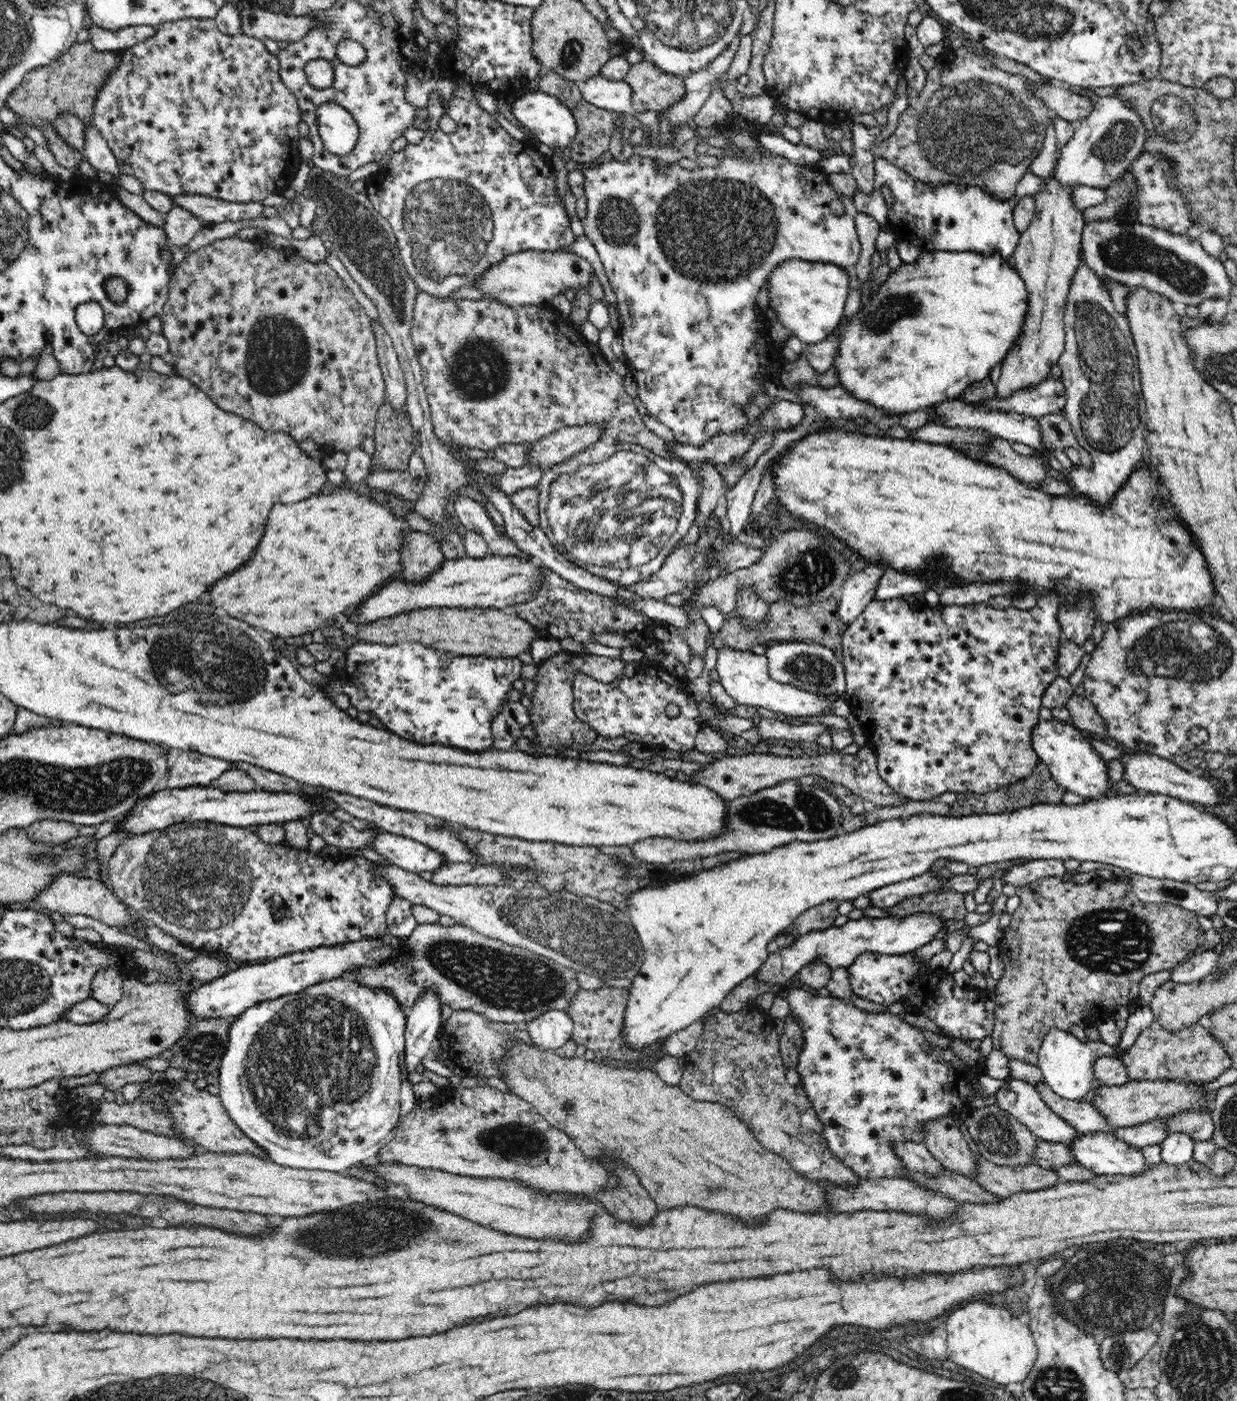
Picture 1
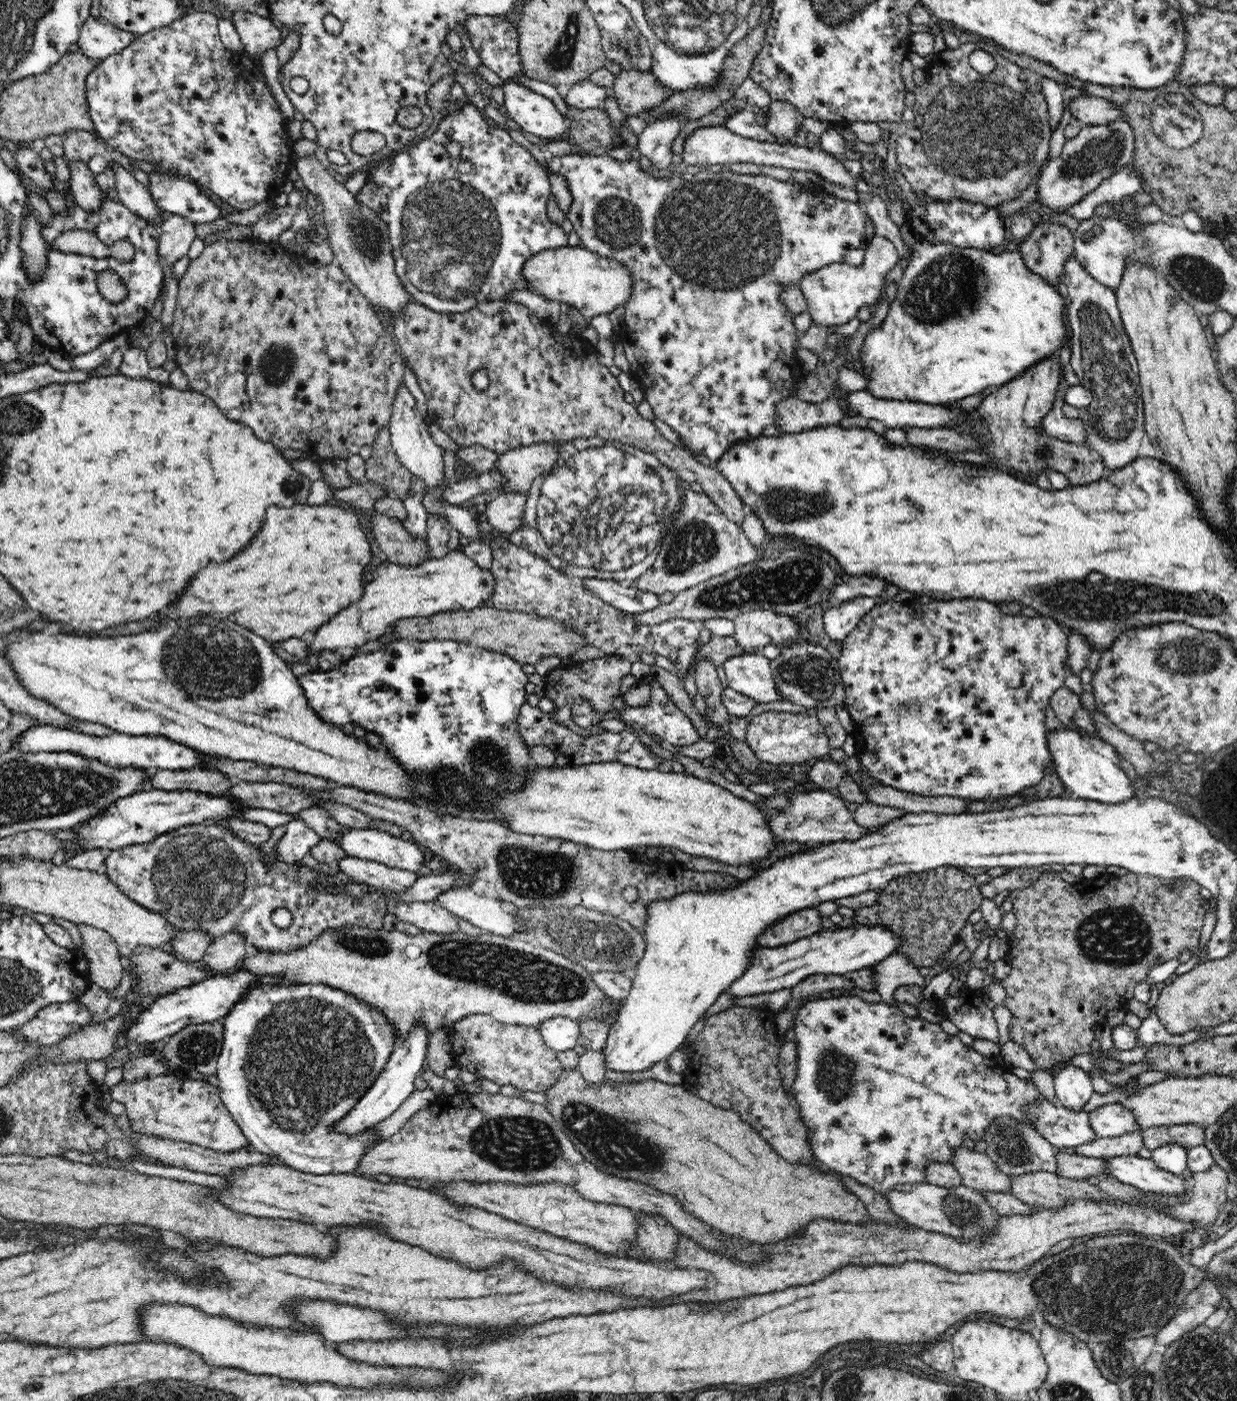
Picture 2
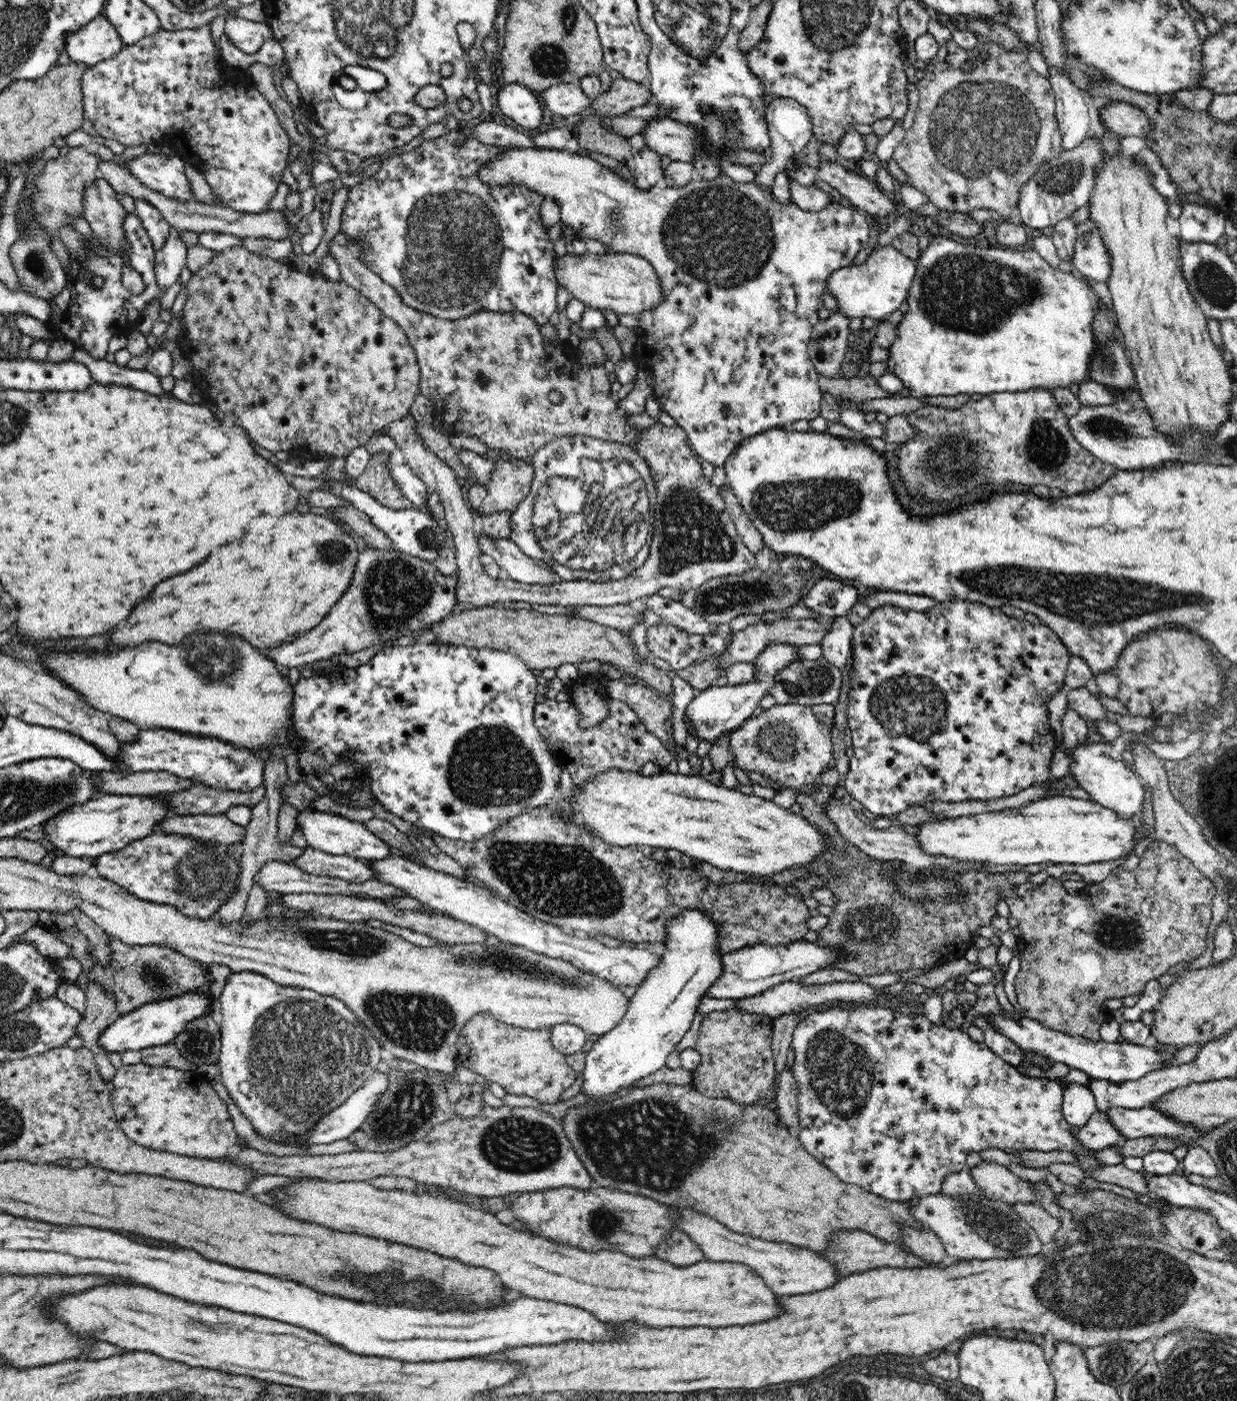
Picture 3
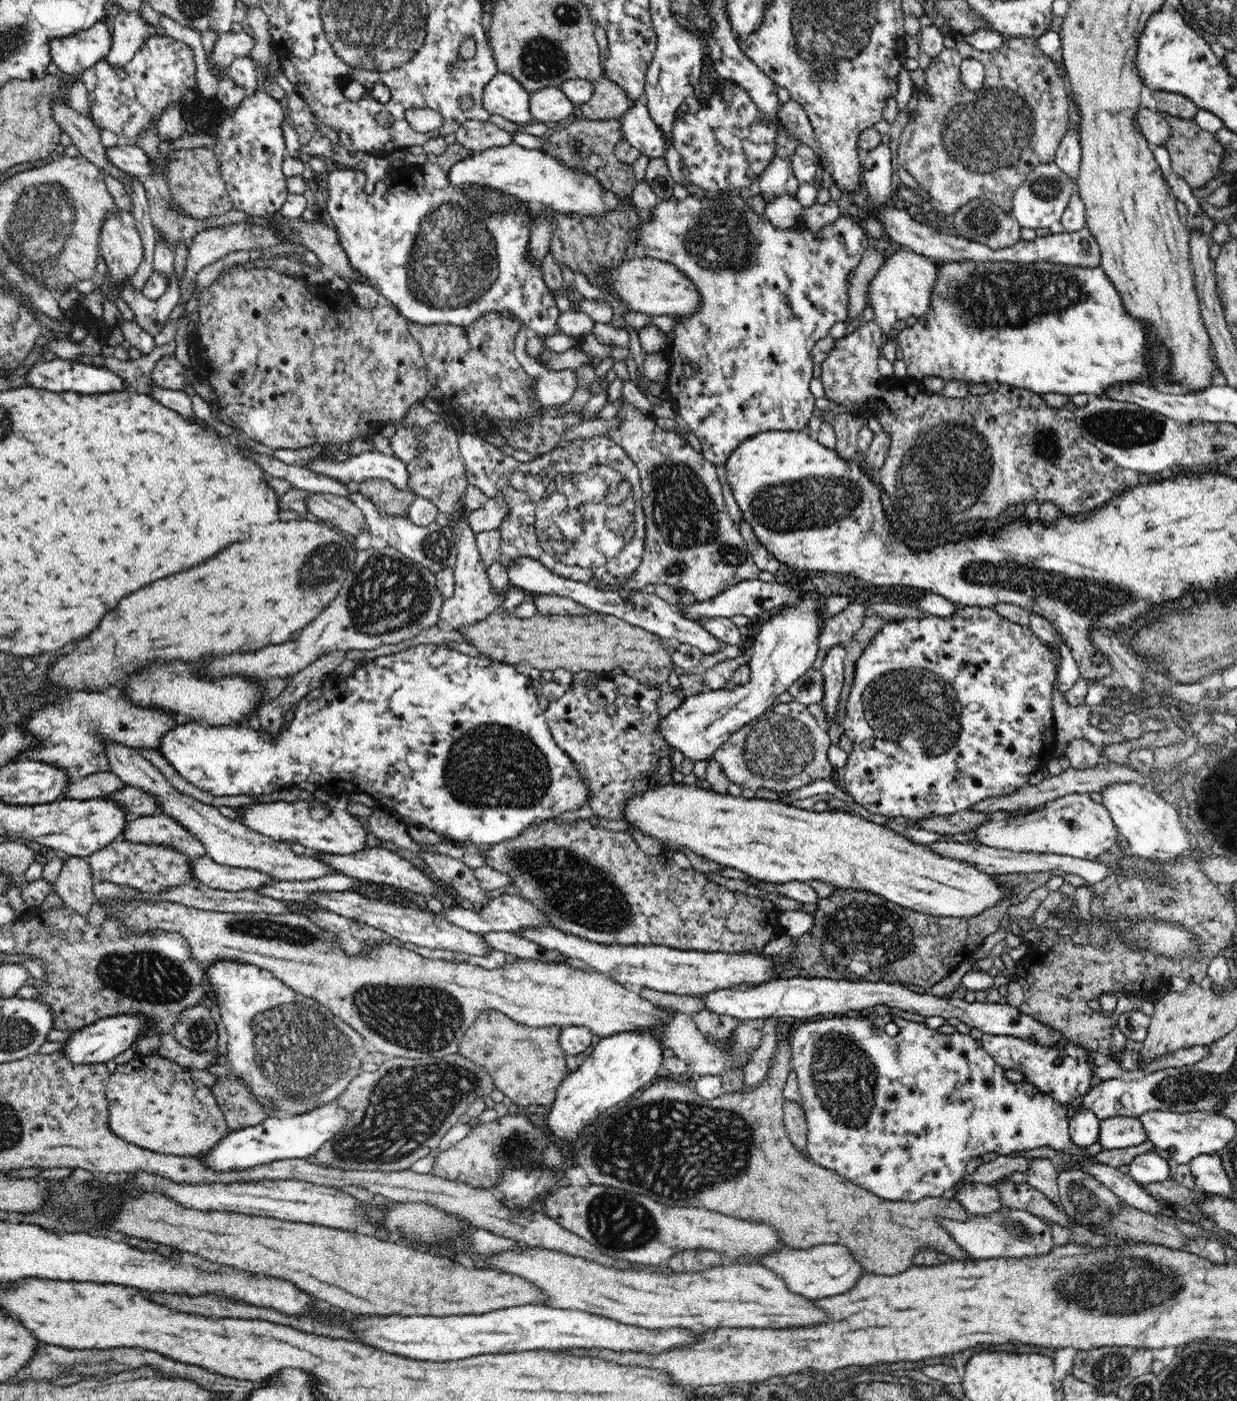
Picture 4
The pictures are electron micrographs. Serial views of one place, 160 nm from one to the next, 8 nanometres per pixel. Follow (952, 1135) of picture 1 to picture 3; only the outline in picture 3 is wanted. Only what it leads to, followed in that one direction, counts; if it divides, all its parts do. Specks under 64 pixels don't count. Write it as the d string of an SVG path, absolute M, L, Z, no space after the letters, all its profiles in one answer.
M982 1161L968 1170L983 1196L1009 1205L1038 1203L1030 1181L1022 1180L1003 1165Z

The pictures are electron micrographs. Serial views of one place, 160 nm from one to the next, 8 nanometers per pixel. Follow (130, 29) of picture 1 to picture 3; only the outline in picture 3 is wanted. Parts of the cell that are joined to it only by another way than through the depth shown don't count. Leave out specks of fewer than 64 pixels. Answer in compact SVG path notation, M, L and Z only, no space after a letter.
M104 15L97 16L91 23L85 24L78 32L64 36L64 50L71 62L81 62L88 67L116 56L124 48L122 37L108 22Z

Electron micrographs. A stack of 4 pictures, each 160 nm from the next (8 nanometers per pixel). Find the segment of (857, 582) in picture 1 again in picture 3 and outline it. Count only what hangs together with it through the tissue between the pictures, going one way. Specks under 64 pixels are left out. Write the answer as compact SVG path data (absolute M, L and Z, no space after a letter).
M837 617L822 641L821 656L836 669L842 669L849 660L852 646L852 623L846 617Z

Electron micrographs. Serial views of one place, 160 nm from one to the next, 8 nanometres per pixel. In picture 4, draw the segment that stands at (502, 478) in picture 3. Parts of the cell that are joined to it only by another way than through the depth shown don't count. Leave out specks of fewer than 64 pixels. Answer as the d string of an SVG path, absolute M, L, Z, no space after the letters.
M489 497L479 509L465 512L468 527L474 536L498 529L505 514L508 514L508 503L504 497Z

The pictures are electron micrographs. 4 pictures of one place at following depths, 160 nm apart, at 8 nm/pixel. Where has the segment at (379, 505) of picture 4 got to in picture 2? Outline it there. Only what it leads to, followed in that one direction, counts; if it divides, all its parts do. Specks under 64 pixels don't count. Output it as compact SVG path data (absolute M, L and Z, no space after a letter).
M388 426L378 431L371 446L371 458L365 461L364 481L384 489L386 496L405 502L413 490L411 475L392 448Z

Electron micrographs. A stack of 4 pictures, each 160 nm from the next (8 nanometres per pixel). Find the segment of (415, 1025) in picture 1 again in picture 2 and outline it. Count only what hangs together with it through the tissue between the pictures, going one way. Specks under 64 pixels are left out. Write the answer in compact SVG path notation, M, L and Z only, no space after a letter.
M416 1025L409 1032L409 1035L392 1050L386 1066L380 1070L380 1074L371 1088L362 1094L362 1098L348 1110L348 1114L344 1114L340 1120L336 1120L332 1126L328 1127L334 1133L353 1135L372 1129L378 1122L392 1116L400 1108L400 1104L416 1090L414 1080L416 1080L416 1074L423 1068L424 1060L427 1058L426 1048L428 1048L428 1033L424 1031L422 1025Z

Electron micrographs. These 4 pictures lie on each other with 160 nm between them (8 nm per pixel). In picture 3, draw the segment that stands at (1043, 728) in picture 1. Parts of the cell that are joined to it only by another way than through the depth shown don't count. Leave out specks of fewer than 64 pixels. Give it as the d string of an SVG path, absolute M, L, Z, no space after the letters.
M1184 710L1184 712L1174 714L1171 723L1168 725L1161 726L1155 724L1150 730L1141 733L1133 731L1124 732L1118 738L1109 742L1101 742L1100 740L1092 738L1090 742L1085 745L1080 745L1077 749L1073 750L1069 772L1074 775L1079 786L1090 794L1090 799L1094 802L1105 808L1112 809L1113 812L1116 812L1123 820L1138 823L1141 818L1141 811L1143 810L1146 789L1144 789L1144 783L1136 774L1133 767L1124 762L1122 752L1131 749L1131 744L1136 741L1142 743L1147 743L1151 740L1158 743L1172 742L1171 731L1174 726L1185 726L1187 720L1188 712Z

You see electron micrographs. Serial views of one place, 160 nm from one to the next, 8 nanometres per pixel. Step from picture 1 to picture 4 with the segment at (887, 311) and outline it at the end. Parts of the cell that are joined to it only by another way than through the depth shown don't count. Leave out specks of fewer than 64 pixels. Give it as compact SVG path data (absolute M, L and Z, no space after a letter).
M964 261L963 263L942 263L939 265L939 277L936 281L935 289L931 294L932 306L927 315L920 317L912 328L907 327L897 332L895 335L897 345L904 353L904 362L908 365L908 377L921 379L924 376L936 376L944 380L968 380L972 385L988 384L996 380L1001 384L1010 384L1015 388L1024 388L1031 392L1042 394L1062 394L1069 398L1075 395L1085 394L1096 397L1106 397L1110 386L1120 384L1120 382L1140 382L1140 384L1165 383L1173 385L1170 372L1172 372L1172 357L1170 351L1164 345L1150 341L1152 327L1143 320L1132 316L1124 306L1120 293L1108 278L1106 271L1101 266L1094 268L1084 268L1082 266L1072 266L1064 264L1052 264L1037 262L1034 264L993 262L974 263L974 261Z

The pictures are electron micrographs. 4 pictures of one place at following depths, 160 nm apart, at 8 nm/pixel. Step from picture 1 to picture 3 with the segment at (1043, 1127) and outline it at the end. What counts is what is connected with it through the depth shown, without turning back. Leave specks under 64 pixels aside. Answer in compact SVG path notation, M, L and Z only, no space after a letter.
M1098 1110L1082 1128L1071 1128L1071 1133L1092 1151L1104 1150L1109 1146L1120 1146L1127 1139L1115 1128L1107 1113Z

